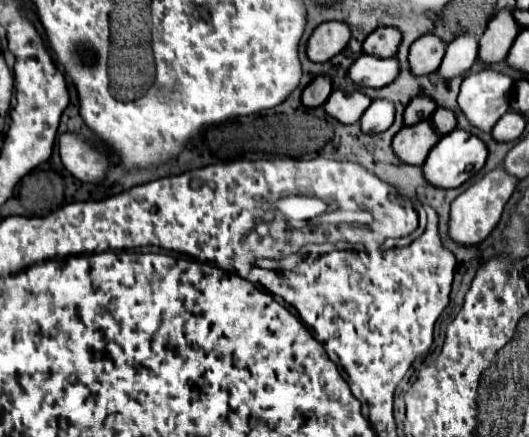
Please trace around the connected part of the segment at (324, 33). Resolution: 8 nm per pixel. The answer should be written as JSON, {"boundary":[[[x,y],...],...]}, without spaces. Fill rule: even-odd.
{"boundary":[[[343,22],[319,24],[307,40],[307,58],[311,62],[327,62],[339,54],[349,42],[349,28]]]}

